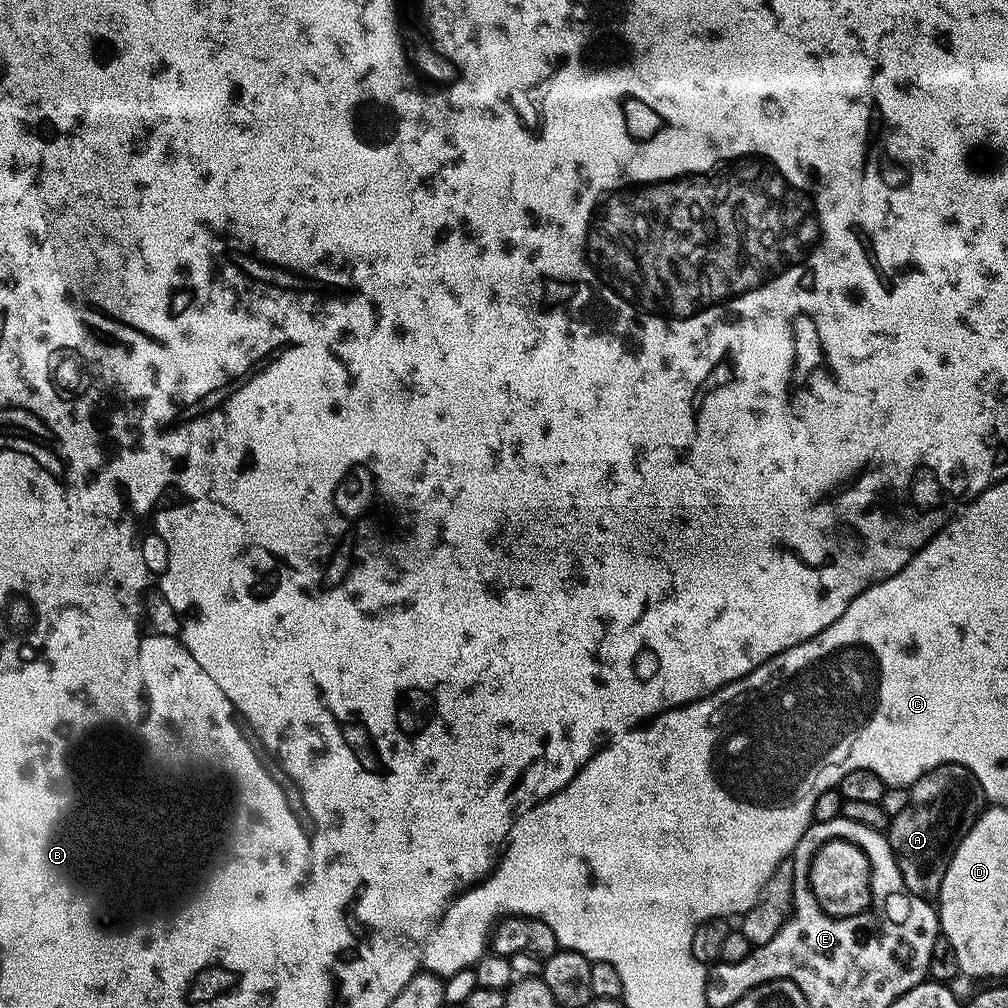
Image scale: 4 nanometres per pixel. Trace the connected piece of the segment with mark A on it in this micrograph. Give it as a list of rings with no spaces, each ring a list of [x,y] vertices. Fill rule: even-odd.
[[[943,764],[931,768],[910,785],[906,810],[891,817],[886,835],[898,870],[902,874],[902,882],[906,882],[906,886],[915,896],[921,896],[926,901],[939,897],[942,878],[950,866],[950,858],[954,858],[962,838],[976,825],[976,819],[985,807],[984,787],[977,782],[976,775],[961,764]]]

